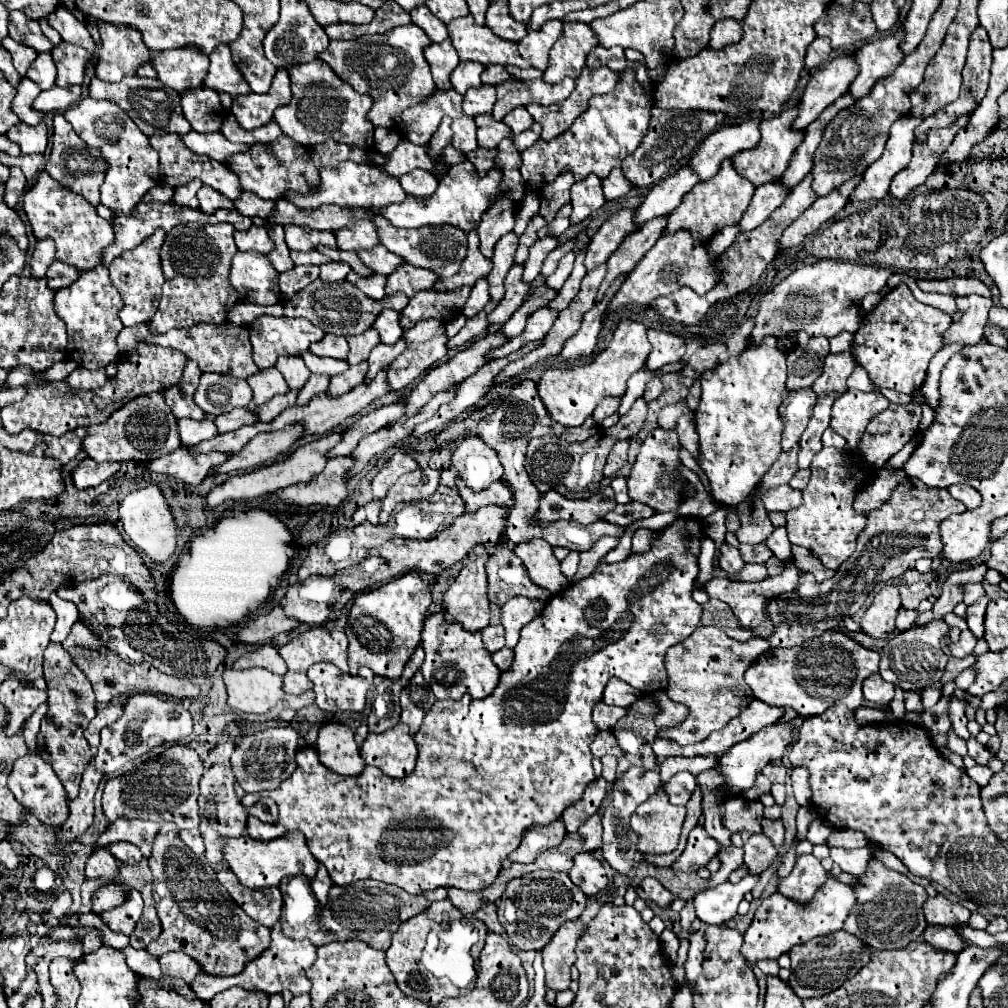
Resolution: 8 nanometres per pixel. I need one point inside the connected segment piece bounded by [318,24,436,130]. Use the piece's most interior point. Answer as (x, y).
(390, 68)

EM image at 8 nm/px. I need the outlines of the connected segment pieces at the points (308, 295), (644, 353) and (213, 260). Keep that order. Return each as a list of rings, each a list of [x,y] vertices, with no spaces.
[[[314,280],[314,284],[302,288],[296,296],[292,298],[282,298],[284,304],[284,316],[302,316],[306,320],[310,320],[314,326],[322,328],[326,334],[334,334],[334,336],[352,336],[352,334],[360,334],[364,330],[368,330],[376,316],[378,310],[382,308],[392,308],[402,312],[408,304],[406,294],[398,292],[392,296],[384,296],[380,302],[372,300],[368,296],[364,296],[364,292],[360,292],[354,284],[350,284],[348,280],[342,282],[324,282],[324,280]]]
[[[622,318],[608,348],[602,350],[592,364],[574,366],[574,368],[552,366],[544,370],[538,382],[538,394],[542,396],[542,402],[546,404],[546,408],[550,408],[550,416],[554,416],[554,420],[566,426],[580,426],[594,412],[596,404],[602,398],[606,396],[622,398],[628,378],[640,368],[644,368],[650,352],[652,352],[652,346],[646,338],[646,326],[642,322]]]
[[[178,224],[170,230],[162,246],[162,268],[166,282],[162,286],[162,300],[148,322],[154,332],[168,332],[172,328],[190,328],[194,324],[220,324],[228,310],[238,302],[238,292],[230,288],[228,272],[232,256],[238,252],[234,244],[232,224]]]

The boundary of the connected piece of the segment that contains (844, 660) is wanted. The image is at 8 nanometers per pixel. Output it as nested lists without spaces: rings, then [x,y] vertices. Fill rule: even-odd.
[[[824,632],[818,636],[818,640],[808,640],[806,644],[798,648],[776,648],[776,650],[766,650],[762,656],[758,656],[750,668],[744,674],[746,684],[752,688],[752,694],[758,700],[766,700],[768,704],[778,704],[778,706],[790,706],[794,708],[800,716],[816,716],[828,710],[834,704],[842,704],[850,710],[856,710],[864,696],[862,696],[862,682],[866,676],[878,672],[878,652],[862,648],[858,642],[850,640],[848,636],[840,632]]]

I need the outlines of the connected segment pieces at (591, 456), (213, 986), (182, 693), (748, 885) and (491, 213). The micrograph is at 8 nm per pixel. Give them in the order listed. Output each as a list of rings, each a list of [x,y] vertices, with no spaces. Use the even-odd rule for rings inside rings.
[[[638,398],[634,402],[634,406],[624,416],[620,416],[618,424],[614,424],[612,428],[598,428],[598,434],[590,436],[584,442],[566,442],[566,440],[556,438],[556,436],[532,438],[528,442],[528,450],[526,450],[526,470],[528,470],[530,480],[534,482],[534,486],[538,490],[540,490],[540,484],[546,484],[548,488],[556,488],[562,484],[568,490],[576,490],[576,492],[600,488],[600,482],[604,478],[602,470],[604,470],[606,456],[608,456],[610,448],[618,440],[632,438],[642,428],[644,418],[646,418],[646,410],[648,410],[648,404],[642,398]]]
[[[276,922],[272,926],[272,942],[270,942],[270,946],[258,958],[246,962],[246,966],[244,966],[244,970],[240,974],[230,976],[230,978],[212,978],[212,976],[200,974],[190,984],[190,988],[202,1002],[208,1002],[214,994],[218,994],[222,990],[228,990],[232,986],[242,986],[242,988],[250,988],[250,990],[254,988],[254,990],[260,990],[260,992],[266,992],[266,994],[278,994],[282,990],[290,990],[294,996],[298,996],[298,992],[308,992],[310,990],[310,980],[306,978],[306,970],[314,962],[316,962],[316,946],[310,940],[286,938],[282,934],[282,930],[280,930],[280,924]]]
[[[80,620],[72,626],[64,648],[70,652],[70,656],[74,656],[74,662],[78,664],[78,668],[86,674],[86,678],[92,682],[94,694],[96,694],[96,702],[110,702],[112,698],[130,692],[154,692],[160,696],[168,696],[174,700],[184,700],[184,698],[198,698],[200,688],[188,680],[180,680],[176,676],[168,676],[162,674],[160,670],[156,670],[154,666],[150,666],[150,662],[140,662],[140,664],[128,664],[122,658],[118,658],[96,634],[92,634],[92,630],[82,624]]]
[[[744,876],[738,884],[724,882],[712,890],[698,892],[694,896],[696,918],[704,924],[724,924],[736,916],[736,908],[746,892],[754,888],[758,876]]]
[[[502,196],[490,206],[486,216],[482,216],[482,222],[480,222],[476,232],[480,236],[480,250],[486,258],[492,256],[494,244],[500,240],[500,236],[514,230],[514,222],[516,222],[516,210],[514,208],[516,206],[512,204],[512,200]]]

